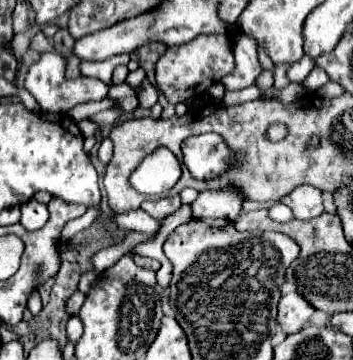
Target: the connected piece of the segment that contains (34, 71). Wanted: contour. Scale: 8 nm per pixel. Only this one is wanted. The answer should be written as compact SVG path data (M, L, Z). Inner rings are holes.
M43 53L37 63L33 63L25 75L25 89L37 99L43 111L47 113L67 113L79 103L103 99L108 93L108 85L101 80L80 76L76 83L65 77L66 59L57 53Z

